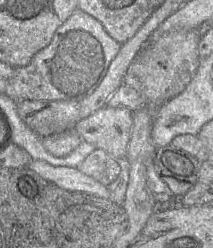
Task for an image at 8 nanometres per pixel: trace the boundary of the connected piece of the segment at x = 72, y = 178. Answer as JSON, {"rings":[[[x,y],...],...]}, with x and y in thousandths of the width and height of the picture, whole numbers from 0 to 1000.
{"rings":[[[150,641],[127,673],[164,690],[197,718],[249,734],[296,762],[399,774],[516,802],[516,774],[502,750],[394,702],[362,677],[249,669],[188,641]]]}

